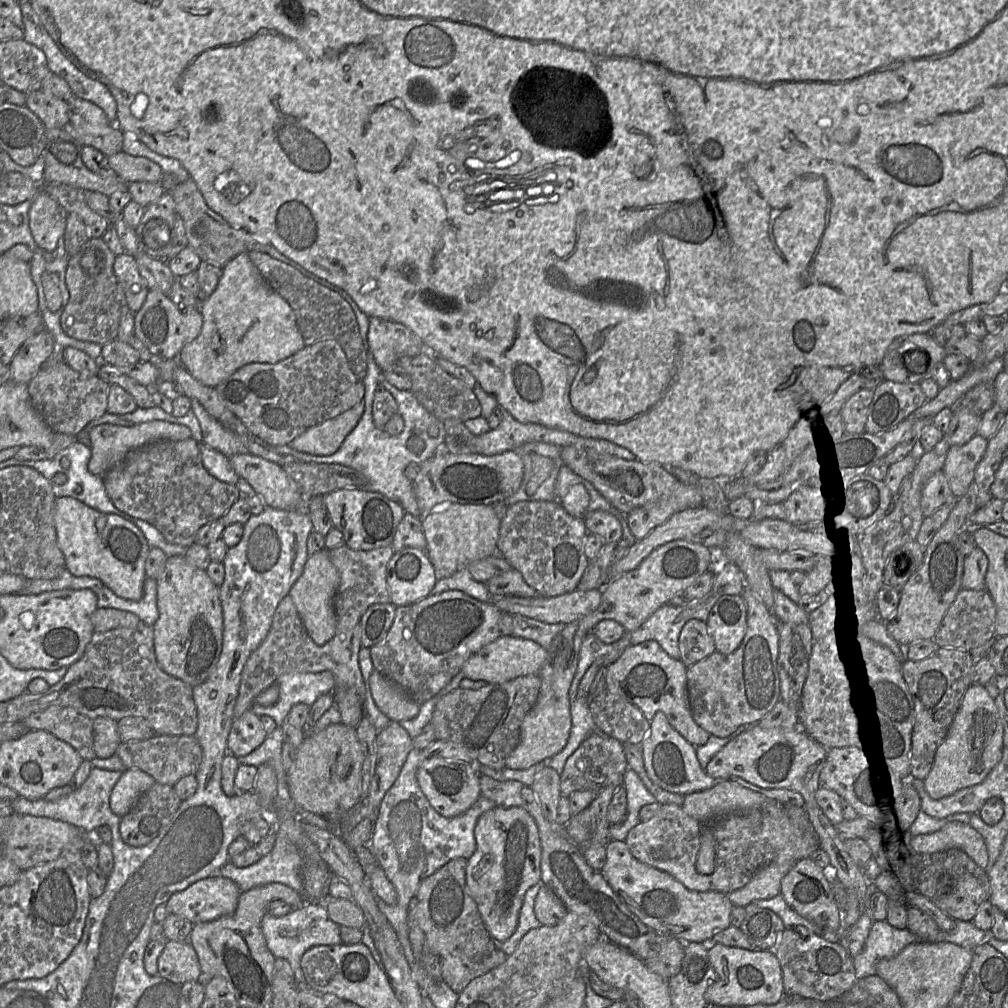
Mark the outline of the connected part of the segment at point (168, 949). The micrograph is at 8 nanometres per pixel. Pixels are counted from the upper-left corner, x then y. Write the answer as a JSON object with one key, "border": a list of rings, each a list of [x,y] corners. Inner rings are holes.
{"border":[[[167,940],[157,962],[158,974],[179,985],[190,981],[203,981],[199,960],[188,941]]]}

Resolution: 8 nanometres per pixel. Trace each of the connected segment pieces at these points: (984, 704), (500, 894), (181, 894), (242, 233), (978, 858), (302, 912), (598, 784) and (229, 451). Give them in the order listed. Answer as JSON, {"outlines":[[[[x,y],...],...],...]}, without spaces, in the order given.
{"outlines":[[[[969,685],[948,732],[937,748],[932,768],[923,780],[927,794],[940,799],[984,780],[1002,755],[1003,726],[994,699],[982,685]]],[[[495,807],[479,817],[474,836],[476,850],[467,860],[467,890],[477,905],[486,930],[495,941],[502,943],[516,930],[525,893],[533,885],[541,882],[542,847],[539,830],[534,818],[525,809]]],[[[214,874],[174,893],[166,908],[194,925],[232,914],[241,893],[235,882]]],[[[190,175],[185,182],[179,183],[174,187],[172,194],[175,201],[176,214],[184,223],[188,247],[202,261],[223,268],[229,261],[241,253],[251,251],[266,252],[266,244],[269,244],[267,241],[245,230],[233,228],[219,214],[208,207],[197,184],[190,178]]],[[[947,821],[939,830],[910,837],[910,851],[935,853],[951,848],[964,851],[980,868],[986,870],[988,852],[983,837],[967,823]]],[[[307,903],[300,908],[294,908],[292,912],[282,917],[274,917],[265,913],[261,921],[261,928],[272,955],[290,963],[296,983],[306,983],[301,969],[301,958],[307,950],[319,945],[333,946],[343,943],[340,926],[329,918],[324,903]]],[[[592,734],[586,738],[565,763],[560,778],[561,796],[569,798],[572,793],[580,790],[590,790],[597,794],[619,775],[624,775],[628,763],[623,746],[607,735]]],[[[197,399],[191,400],[191,410],[199,421],[202,442],[230,458],[236,454],[249,453],[245,442],[212,417]]]]}

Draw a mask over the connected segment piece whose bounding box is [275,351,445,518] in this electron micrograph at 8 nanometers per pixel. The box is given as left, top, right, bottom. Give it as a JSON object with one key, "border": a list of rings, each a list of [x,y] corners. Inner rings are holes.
{"border":[[[368,351],[368,371],[363,382],[365,393],[363,398],[364,412],[353,431],[348,435],[342,447],[332,455],[312,455],[297,451],[289,445],[277,446],[276,452],[295,457],[297,460],[314,463],[340,464],[351,467],[360,472],[366,479],[365,489],[378,492],[389,500],[397,502],[405,513],[422,518],[415,498],[413,483],[405,476],[405,468],[414,462],[422,464],[435,453],[443,450],[445,440],[445,428],[443,422],[432,415],[418,401],[410,390],[400,390],[388,380],[383,379],[384,373],[377,366]],[[382,383],[398,404],[398,413],[404,420],[404,429],[397,435],[392,436],[379,429],[373,420],[373,399],[377,386]]]}

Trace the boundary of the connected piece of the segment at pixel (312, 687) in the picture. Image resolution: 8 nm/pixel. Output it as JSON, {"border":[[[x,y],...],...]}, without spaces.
{"border":[[[329,671],[318,673],[291,672],[278,677],[276,684],[279,686],[279,700],[272,706],[261,706],[253,703],[251,711],[258,716],[273,718],[276,725],[282,728],[287,720],[291,708],[298,703],[308,706],[321,696],[334,690],[334,676]]]}

